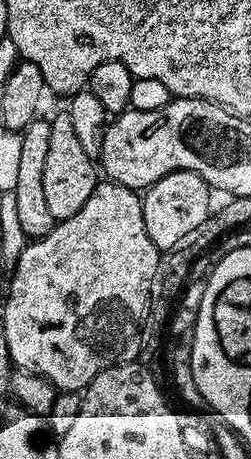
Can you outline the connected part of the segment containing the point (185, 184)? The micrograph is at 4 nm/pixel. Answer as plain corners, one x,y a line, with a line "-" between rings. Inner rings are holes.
171,172
143,189
144,221
146,234
150,234
150,242
154,242
154,246
161,250
181,244
188,235
198,230
198,226
202,226
202,222
206,222
213,211
211,195
213,193
209,184
193,172

